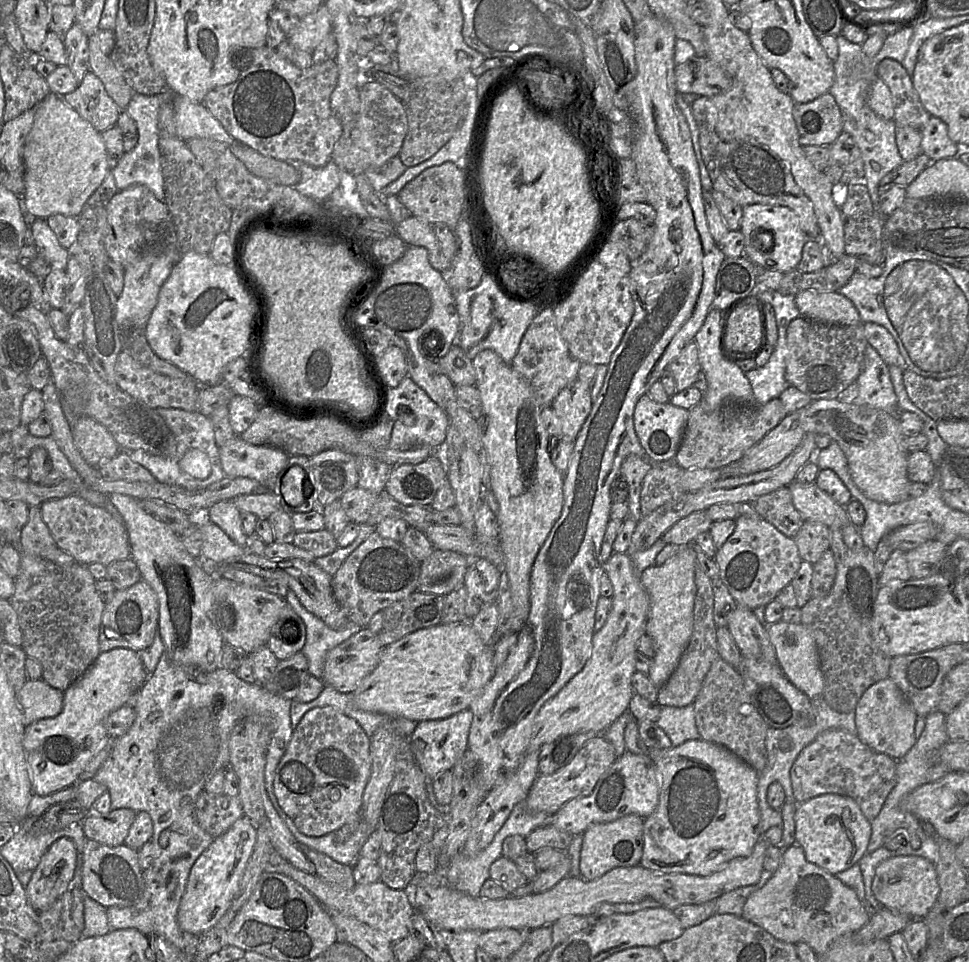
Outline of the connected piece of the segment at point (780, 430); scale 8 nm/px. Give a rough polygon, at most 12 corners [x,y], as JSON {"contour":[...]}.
{"contour":[[797,413],[787,415],[721,478],[777,466],[805,433]]}

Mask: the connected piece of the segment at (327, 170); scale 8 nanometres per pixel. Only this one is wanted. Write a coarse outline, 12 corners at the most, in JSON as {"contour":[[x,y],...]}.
{"contour":[[330,160],[298,169],[294,188],[344,217],[369,216],[355,176]]}

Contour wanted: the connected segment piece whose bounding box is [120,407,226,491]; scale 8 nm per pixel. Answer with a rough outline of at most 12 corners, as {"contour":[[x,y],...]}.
{"contour":[[158,407],[175,453],[120,452],[190,491],[226,477],[209,417]]}

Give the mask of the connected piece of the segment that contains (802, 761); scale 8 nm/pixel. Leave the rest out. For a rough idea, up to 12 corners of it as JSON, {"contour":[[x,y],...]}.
{"contour":[[825,730],[790,769],[798,803],[848,796],[871,821],[898,760]]}

